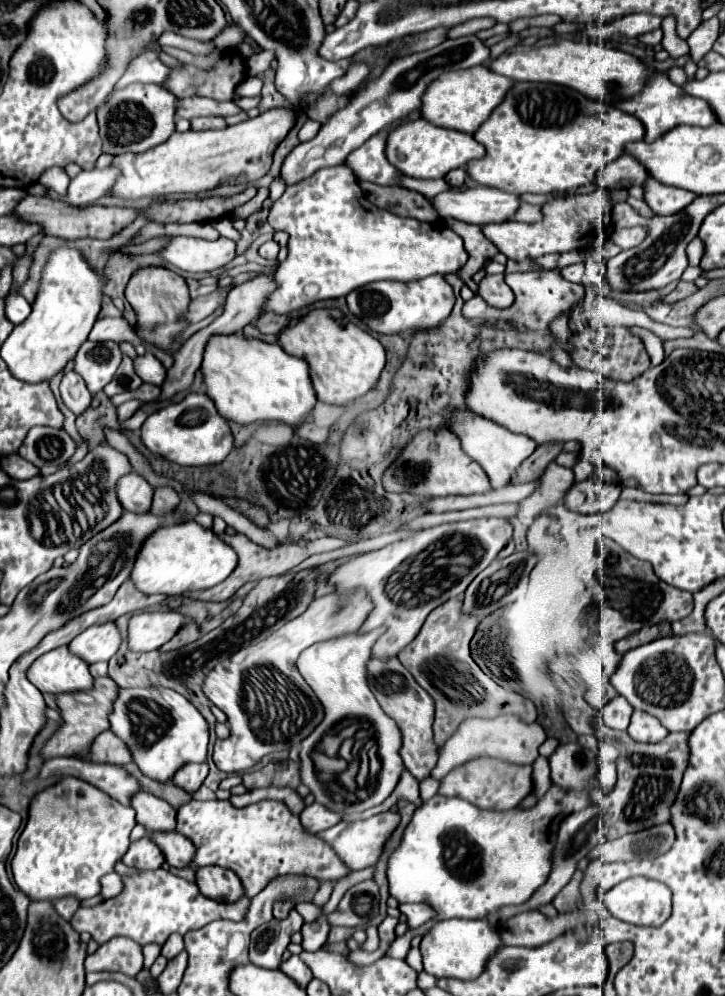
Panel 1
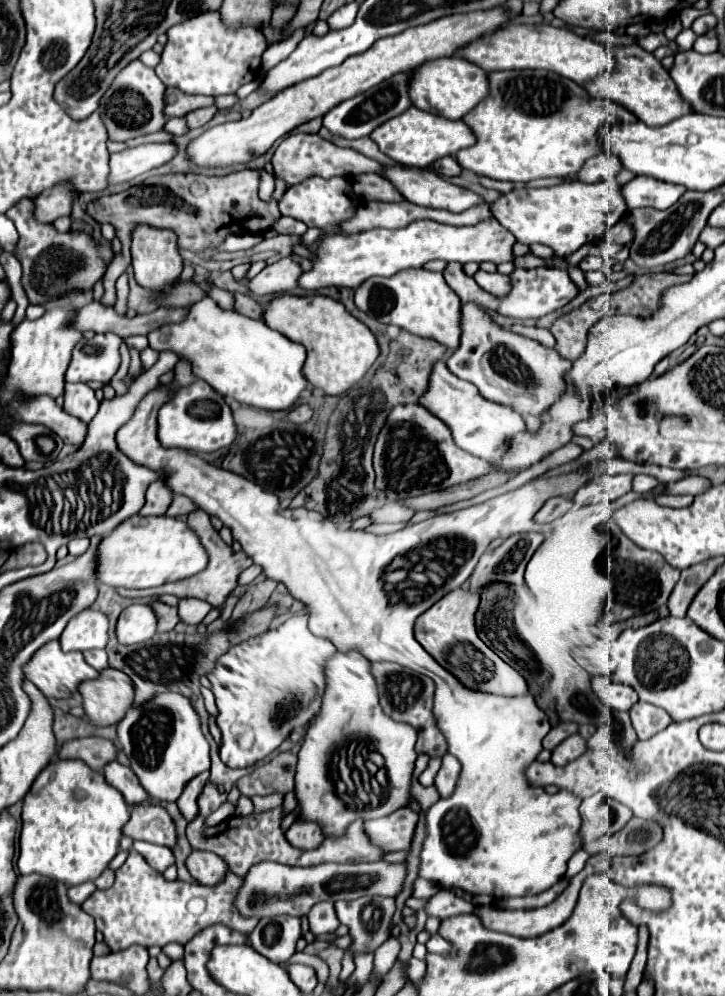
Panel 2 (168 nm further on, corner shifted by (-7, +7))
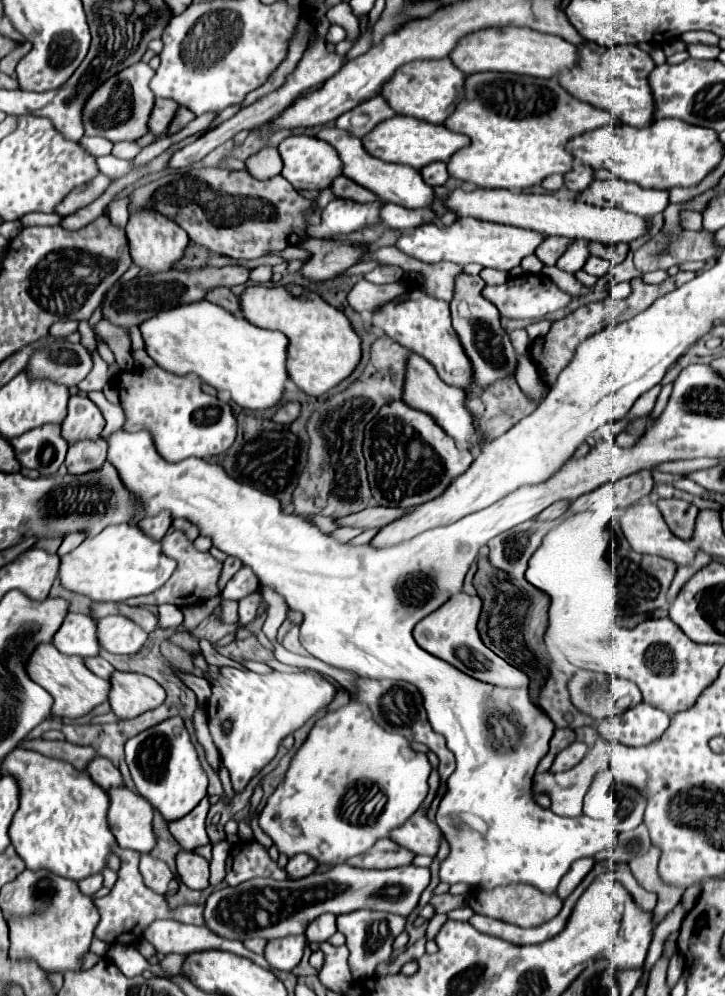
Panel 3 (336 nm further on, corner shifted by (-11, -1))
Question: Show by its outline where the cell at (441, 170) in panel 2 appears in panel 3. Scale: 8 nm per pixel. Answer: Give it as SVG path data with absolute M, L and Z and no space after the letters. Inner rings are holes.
M430 163L424 169L420 169L420 173L426 179L426 183L430 183L432 187L444 185L448 181L448 177L450 177L448 169L446 169L446 163Z

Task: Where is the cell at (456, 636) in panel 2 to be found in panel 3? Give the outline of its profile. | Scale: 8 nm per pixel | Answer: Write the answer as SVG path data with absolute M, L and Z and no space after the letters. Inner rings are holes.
M458 593L452 599L448 599L438 611L430 613L426 619L422 619L414 627L414 639L430 655L458 667L462 673L466 673L478 681L484 681L484 683L490 683L496 687L528 687L530 681L520 669L508 665L502 657L492 653L482 643L478 629L476 629L480 609L482 609L482 601L478 595Z

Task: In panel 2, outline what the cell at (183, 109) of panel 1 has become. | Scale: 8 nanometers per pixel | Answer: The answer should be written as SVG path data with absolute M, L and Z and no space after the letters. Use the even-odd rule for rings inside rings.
M168 87L166 95L164 95L164 103L166 103L164 115L170 119L170 117L184 117L186 113L200 109L200 107L210 107L210 105L214 105L214 99L202 97L202 95L188 95L174 87Z

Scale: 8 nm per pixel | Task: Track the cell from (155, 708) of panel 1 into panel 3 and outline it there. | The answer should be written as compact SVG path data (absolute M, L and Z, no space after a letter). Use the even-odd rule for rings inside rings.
M170 717L126 741L126 763L136 783L136 791L146 797L168 821L176 821L192 811L208 789L208 775L198 759L196 747L182 717Z

